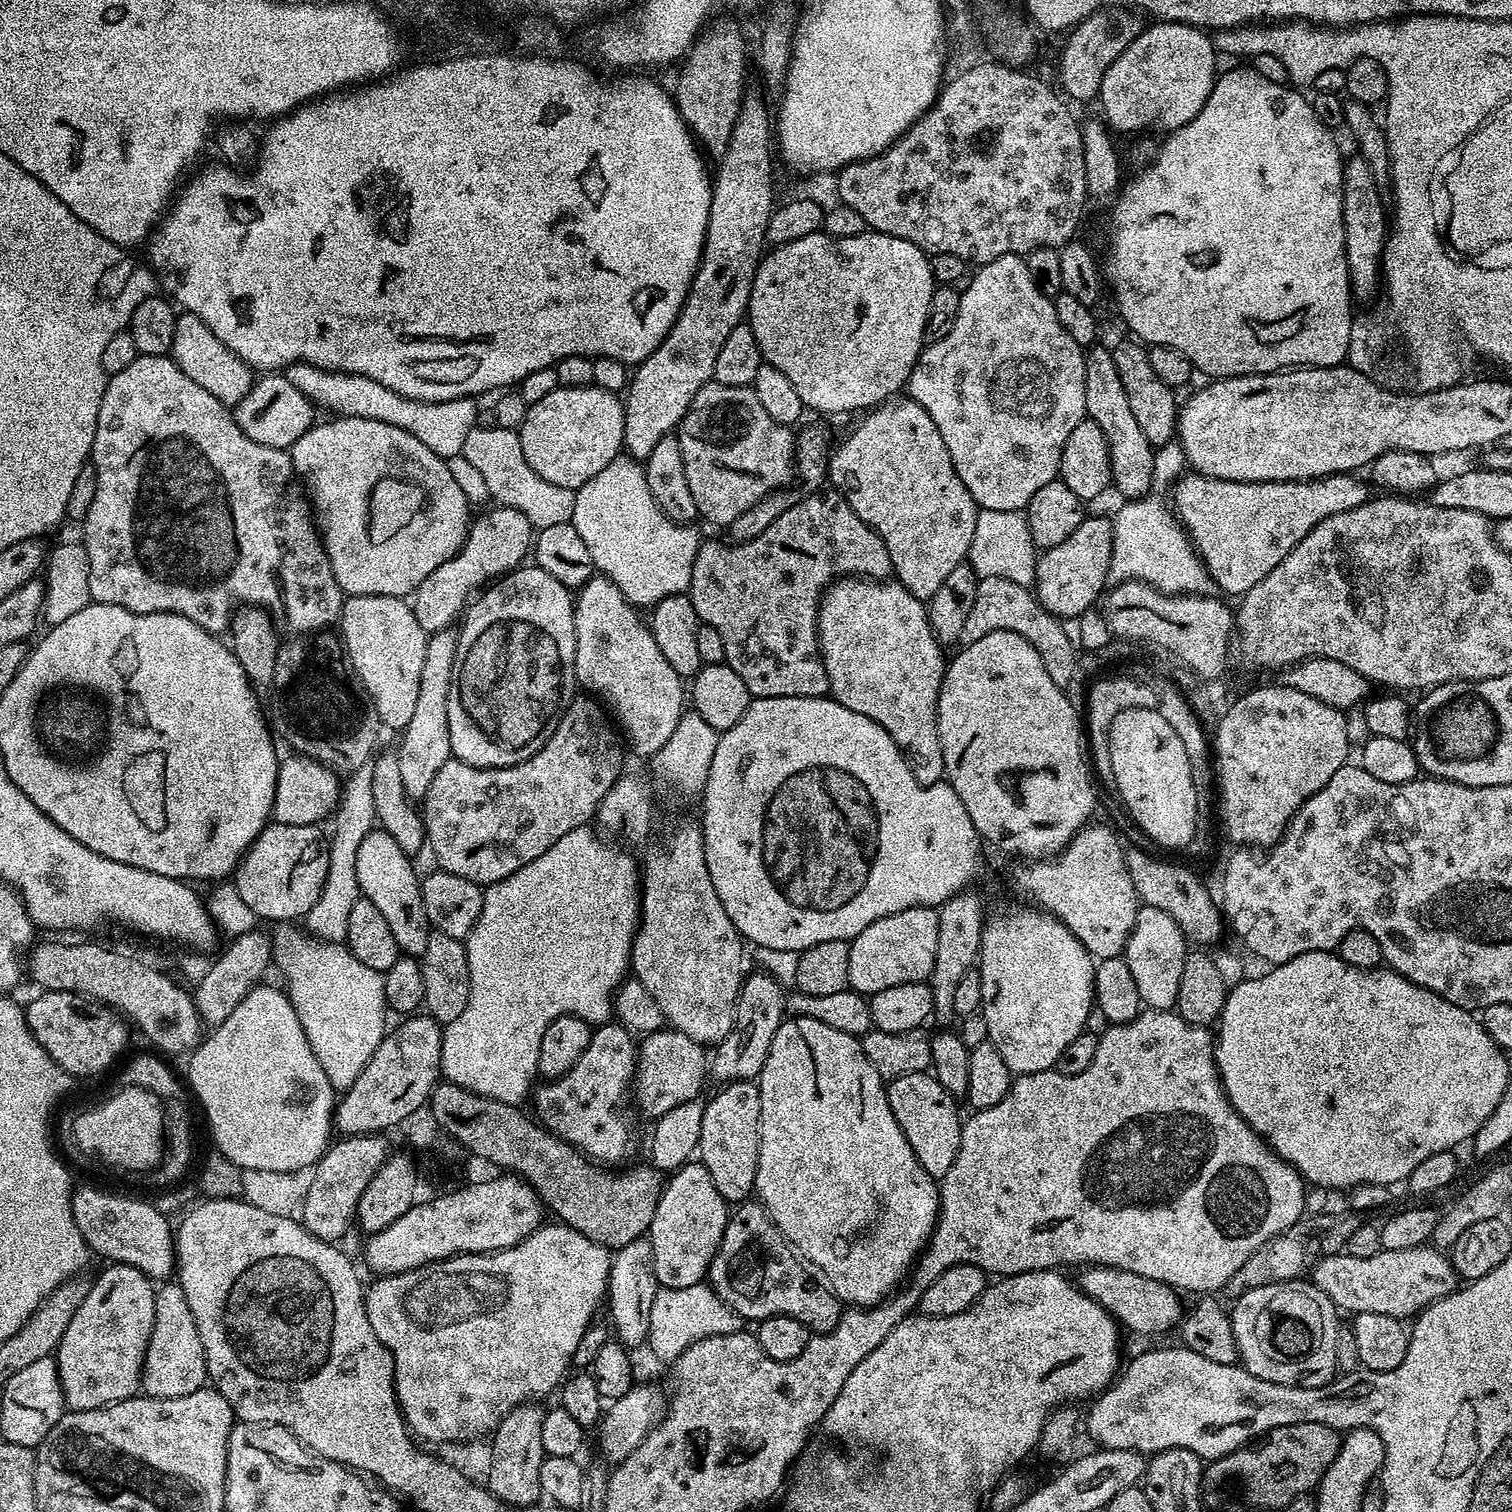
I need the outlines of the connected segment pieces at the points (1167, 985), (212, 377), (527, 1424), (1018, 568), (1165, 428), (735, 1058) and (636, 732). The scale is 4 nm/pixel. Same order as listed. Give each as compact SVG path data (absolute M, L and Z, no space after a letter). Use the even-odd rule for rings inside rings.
M1141 907L1122 959L1130 966L1130 974L1134 974L1134 986L1138 986L1140 1002L1145 1009L1175 1009L1178 982L1182 978L1182 962L1189 951L1184 932L1178 922L1170 918L1170 914L1157 908Z
M181 311L177 315L170 358L178 366L178 370L186 374L186 378L198 382L202 390L214 394L218 402L229 406L235 406L239 400L246 398L254 383L253 369L249 368L246 362L242 362L242 358L238 358L222 342L218 342L218 338L214 338L214 330L210 330L210 326L202 322L202 318L189 312Z
M529 1402L520 1404L514 1410L510 1410L510 1414L506 1414L502 1418L502 1422L490 1436L493 1457L486 1487L501 1502L512 1504L517 1510L527 1509L528 1505L537 1503L542 1496L540 1490L540 1466L545 1458L544 1447L542 1446L542 1418L544 1417L545 1409L543 1407L539 1408L538 1405L539 1403Z
M979 509L974 526L974 542L968 545L967 563L971 564L980 580L1010 578L1025 586L1036 583L1038 549L1030 538L1028 517L1023 511Z
M1127 338L1120 345L1112 348L1114 366L1118 366L1118 378L1122 378L1122 386L1126 390L1126 398L1130 401L1130 411L1142 429L1142 434L1154 446L1173 443L1177 435L1176 421L1178 419L1177 393L1150 366L1148 348L1135 339Z
M756 972L747 977L740 985L740 993L736 999L736 1017L732 1023L730 1034L715 1045L710 1056L710 1076L716 1079L717 1085L723 1086L733 1080L756 1080L762 1066L766 1066L766 1058L770 1054L770 1042L774 1042L774 1034L778 1034L778 1026L786 1016L786 992L772 976L764 972Z
M593 575L575 593L572 613L577 685L607 709L631 755L655 756L662 745L670 742L670 734L686 711L685 681L666 662L658 642L654 642L651 627L640 621L641 613L629 604L614 582Z

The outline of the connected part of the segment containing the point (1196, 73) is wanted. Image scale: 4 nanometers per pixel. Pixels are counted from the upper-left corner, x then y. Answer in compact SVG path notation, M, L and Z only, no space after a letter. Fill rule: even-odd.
M1161 19L1152 22L1144 31L1114 58L1114 62L1106 70L1102 78L1098 105L1104 111L1103 119L1109 129L1120 132L1160 132L1167 134L1177 132L1202 106L1206 106L1206 98L1210 98L1210 90L1216 84L1218 53L1213 37L1205 29L1196 28L1193 24L1179 24L1176 20Z

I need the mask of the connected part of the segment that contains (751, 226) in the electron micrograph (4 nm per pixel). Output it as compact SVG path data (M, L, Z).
M749 87L740 103L738 122L734 122L734 130L728 139L728 149L719 159L720 170L714 174L704 249L686 302L658 350L654 350L654 354L641 364L635 365L628 381L624 406L623 451L634 460L647 460L650 450L654 450L660 439L673 435L679 429L680 419L686 414L690 402L694 402L694 394L698 394L698 390L702 390L702 386L715 377L718 353L722 351L726 338L730 338L730 330L738 327L747 317L750 290L766 252L766 226L774 207L772 156L774 160L774 120L771 115L768 117L768 104L760 97L759 90Z

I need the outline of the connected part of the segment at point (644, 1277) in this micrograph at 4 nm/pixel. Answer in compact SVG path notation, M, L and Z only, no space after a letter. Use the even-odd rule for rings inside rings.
M647 1238L631 1240L626 1242L626 1246L611 1253L608 1265L606 1312L608 1308L609 1314L612 1315L611 1331L624 1348L634 1350L639 1344L641 1347L647 1341L654 1294L659 1292L661 1287L654 1274L654 1246L651 1240Z

